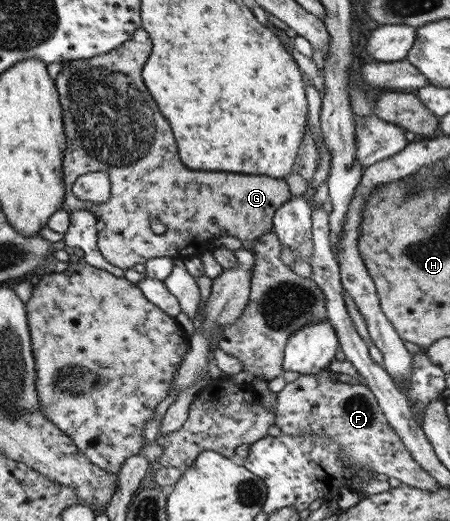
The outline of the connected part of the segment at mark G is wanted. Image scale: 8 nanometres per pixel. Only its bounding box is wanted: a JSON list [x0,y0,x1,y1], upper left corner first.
[53,28,291,270]

